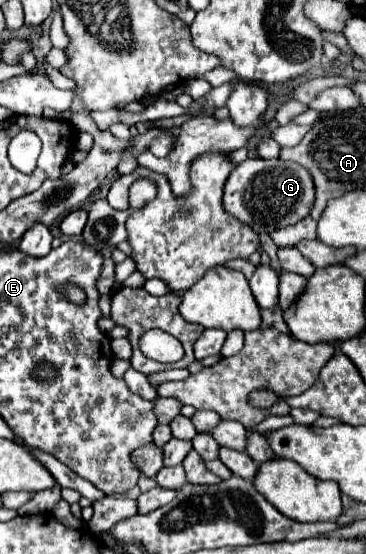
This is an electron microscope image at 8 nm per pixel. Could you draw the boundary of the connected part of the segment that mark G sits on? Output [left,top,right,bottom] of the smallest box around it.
[224,158,314,232]

